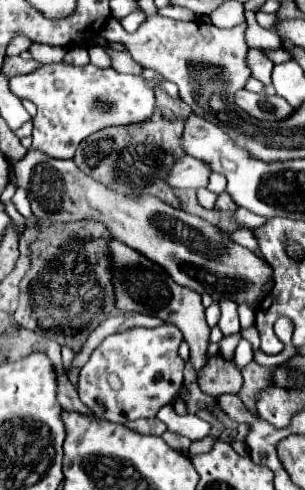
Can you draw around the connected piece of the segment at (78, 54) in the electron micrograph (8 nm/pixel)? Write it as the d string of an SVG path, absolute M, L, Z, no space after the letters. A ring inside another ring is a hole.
M69 48L63 62L73 64L73 66L85 66L89 62L89 54L85 48Z

